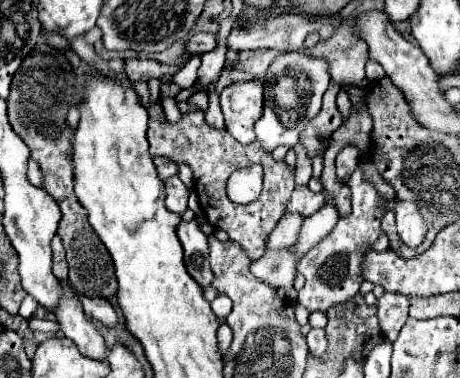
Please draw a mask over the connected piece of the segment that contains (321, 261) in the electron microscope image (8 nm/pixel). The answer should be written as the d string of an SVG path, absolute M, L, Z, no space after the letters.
M356 169L350 177L342 179L342 183L348 185L352 191L352 213L348 217L340 217L330 235L326 235L322 243L312 247L306 255L298 259L296 269L306 277L306 285L298 291L298 303L302 303L308 311L326 311L332 305L352 299L360 291L360 285L364 281L362 259L380 237L380 221L386 211L396 213L398 235L404 239L412 239L412 247L418 247L426 237L426 219L412 201L380 197L376 187L364 177L362 169Z

